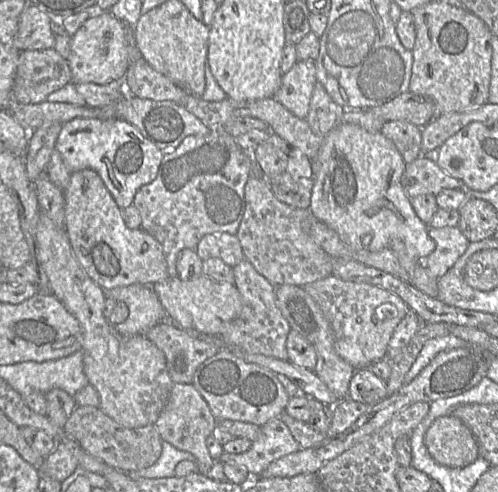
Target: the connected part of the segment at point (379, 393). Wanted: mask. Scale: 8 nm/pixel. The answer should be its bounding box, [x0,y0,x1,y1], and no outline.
[349,368,387,406]

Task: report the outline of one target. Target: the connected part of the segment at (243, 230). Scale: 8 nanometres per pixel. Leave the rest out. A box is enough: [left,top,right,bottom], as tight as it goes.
[236,175,333,286]

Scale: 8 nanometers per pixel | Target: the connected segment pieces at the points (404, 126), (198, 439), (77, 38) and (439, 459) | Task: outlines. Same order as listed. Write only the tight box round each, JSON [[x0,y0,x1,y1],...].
[[379,121,422,164],[154,383,217,476],[67,10,129,85],[424,415,480,468]]

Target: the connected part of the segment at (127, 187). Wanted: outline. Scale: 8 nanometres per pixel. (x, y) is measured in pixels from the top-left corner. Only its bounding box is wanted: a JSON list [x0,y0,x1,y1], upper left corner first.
[55,118,164,210]

